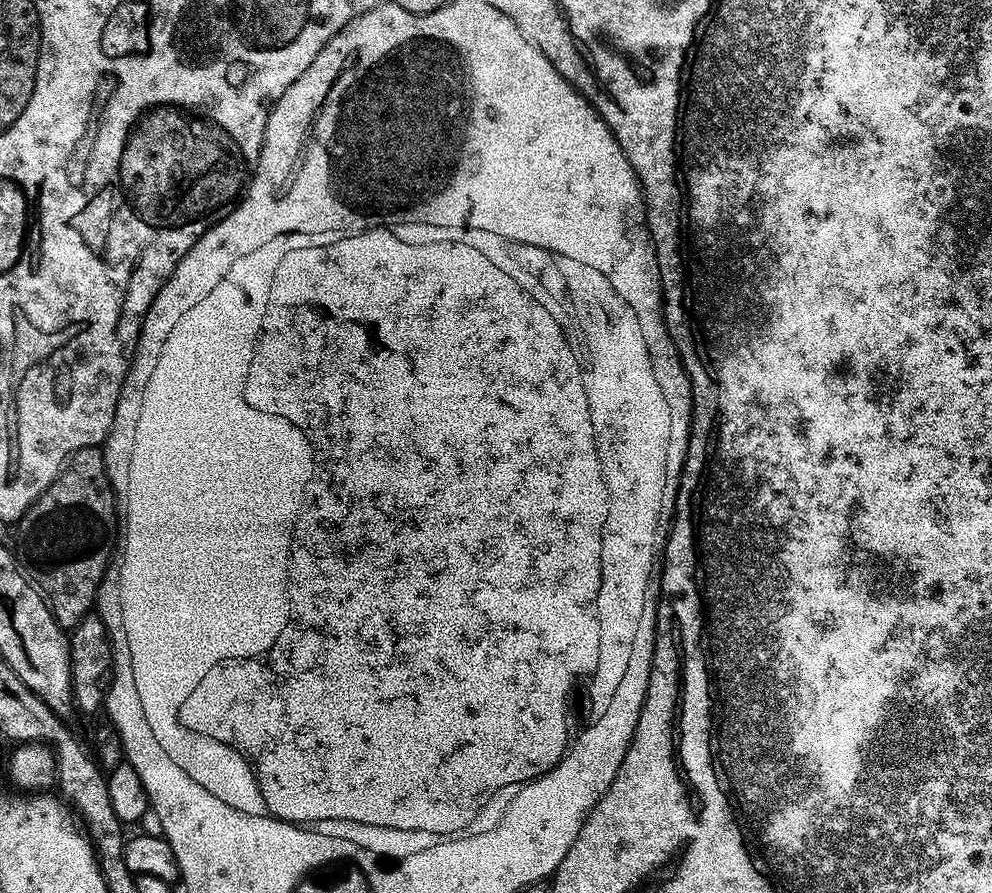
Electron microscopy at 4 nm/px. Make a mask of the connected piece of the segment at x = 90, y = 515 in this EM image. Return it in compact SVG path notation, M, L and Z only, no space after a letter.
M99 447L83 448L73 452L70 460L71 463L61 471L55 482L30 505L27 514L18 521L20 533L16 536L15 548L23 571L39 588L40 595L52 611L52 617L65 630L76 628L80 619L93 611L100 583L104 581L104 573L118 548L118 529L122 524L108 469L104 466L103 451Z

